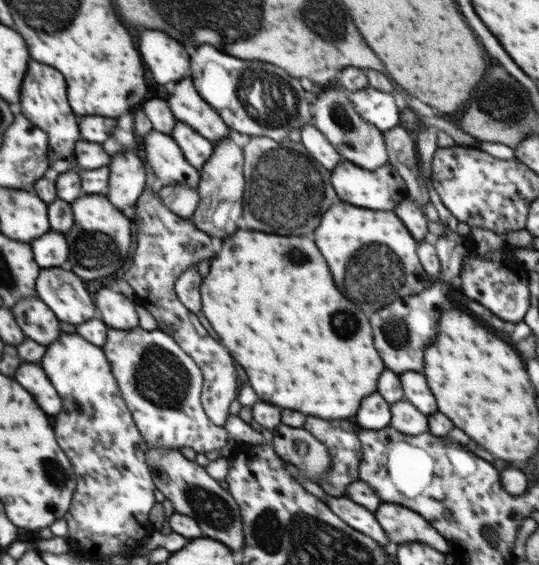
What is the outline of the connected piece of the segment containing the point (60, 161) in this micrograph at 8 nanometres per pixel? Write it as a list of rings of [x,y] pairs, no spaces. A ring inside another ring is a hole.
[[[32,62],[32,74],[28,74],[28,82],[24,82],[24,94],[20,96],[22,102],[22,114],[28,114],[36,126],[44,126],[48,130],[48,138],[52,138],[52,168],[56,172],[68,172],[77,170],[74,146],[76,140],[80,140],[80,130],[76,124],[76,116],[72,114],[68,102],[66,102],[66,82],[62,74],[52,68],[44,66],[40,62]]]

